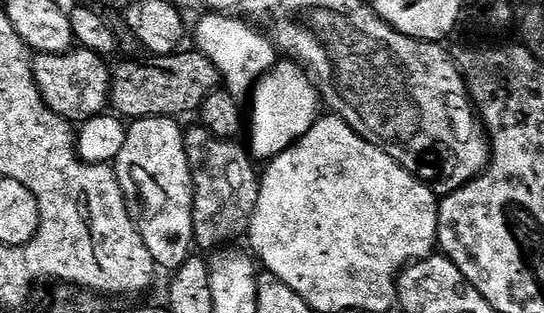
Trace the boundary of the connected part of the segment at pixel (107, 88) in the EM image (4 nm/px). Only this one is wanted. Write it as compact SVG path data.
M73 48L64 54L36 54L32 71L44 103L54 113L73 124L83 124L105 113L110 106L112 70L105 59L93 51Z

